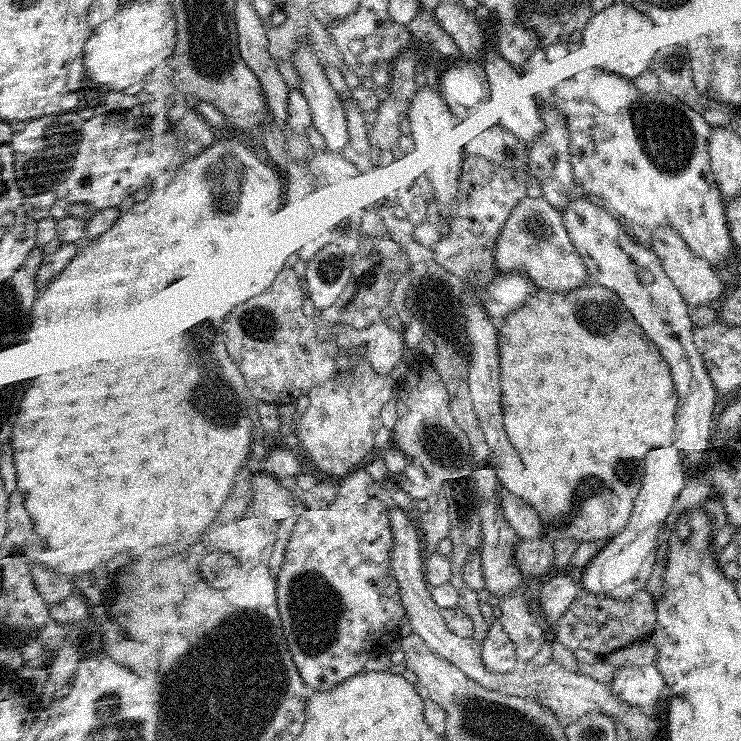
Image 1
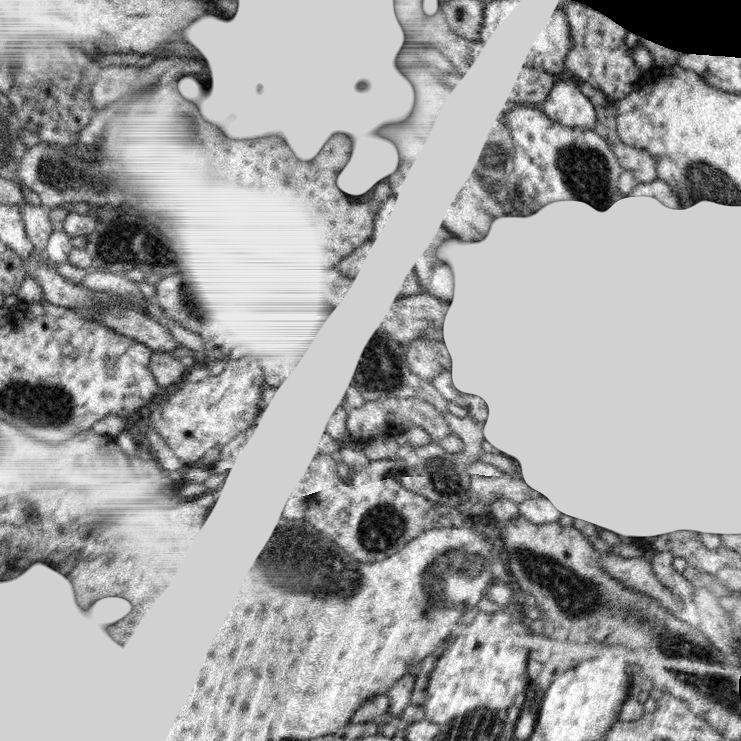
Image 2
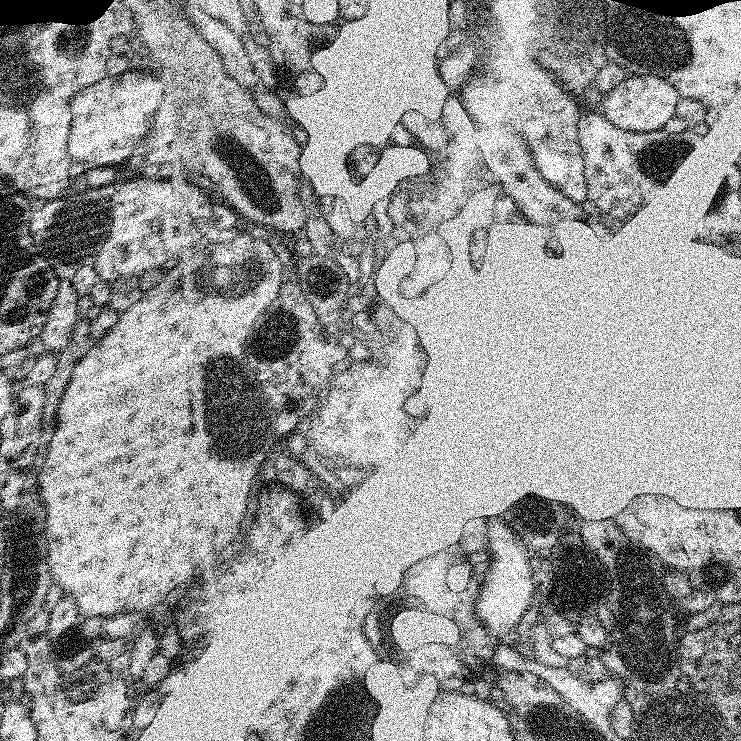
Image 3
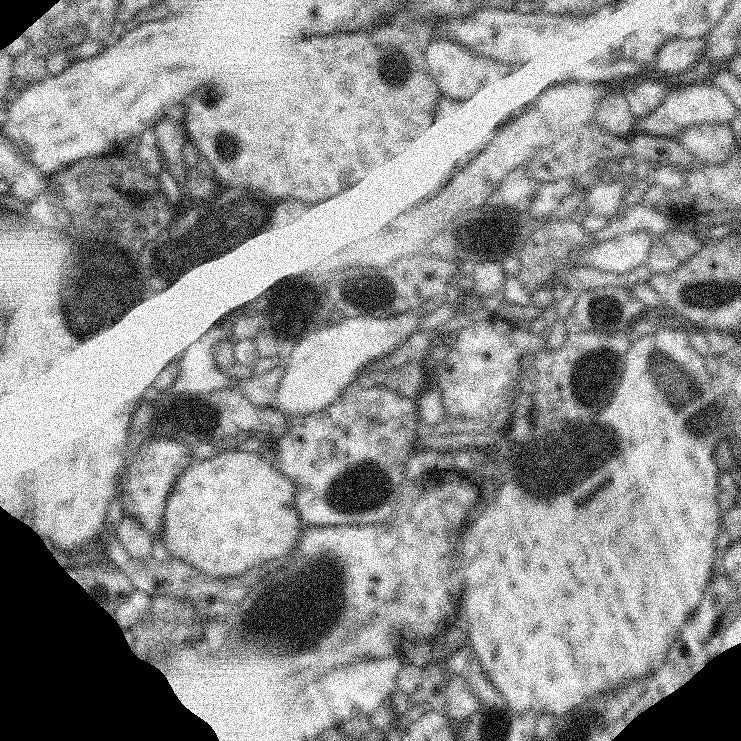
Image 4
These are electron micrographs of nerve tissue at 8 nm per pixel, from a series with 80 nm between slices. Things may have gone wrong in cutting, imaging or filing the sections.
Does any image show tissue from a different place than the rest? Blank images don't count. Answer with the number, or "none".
none

